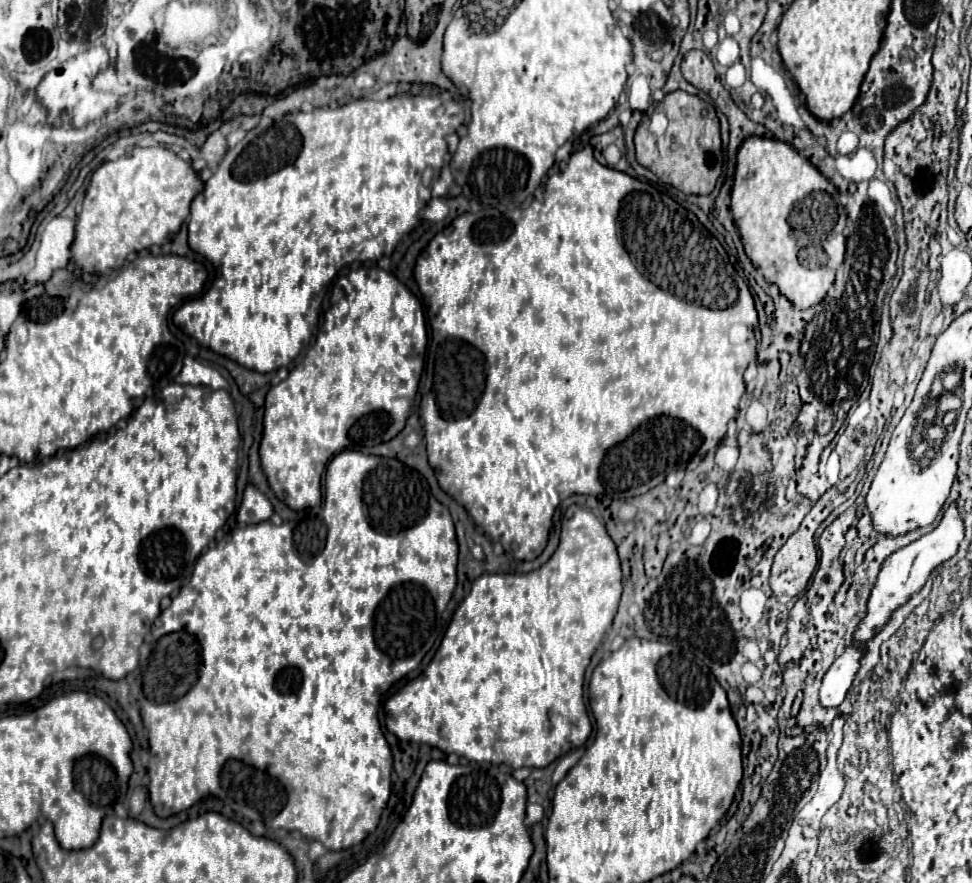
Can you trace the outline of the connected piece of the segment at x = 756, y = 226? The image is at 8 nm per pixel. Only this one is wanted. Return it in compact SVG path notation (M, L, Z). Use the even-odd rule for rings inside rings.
M747 137L741 143L729 209L747 257L761 270L754 279L766 294L775 285L797 309L809 309L825 297L845 255L845 223L839 221L837 195L833 183L789 143L765 137ZM817 261L825 263L811 265Z

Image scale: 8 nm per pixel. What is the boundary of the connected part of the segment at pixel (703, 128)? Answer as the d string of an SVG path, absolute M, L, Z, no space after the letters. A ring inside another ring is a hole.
M677 89L673 93L667 93L663 101L655 105L655 109L667 115L669 127L661 137L655 137L649 131L651 113L643 113L643 119L635 131L637 163L685 195L709 195L721 175L719 119L713 105L699 99L697 95L689 95Z

